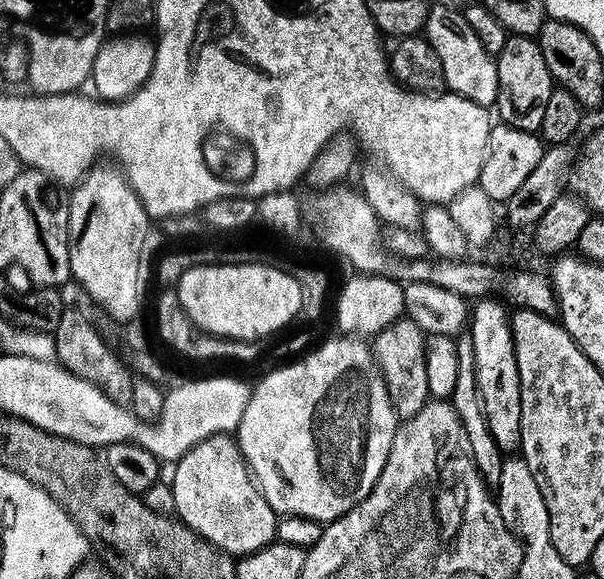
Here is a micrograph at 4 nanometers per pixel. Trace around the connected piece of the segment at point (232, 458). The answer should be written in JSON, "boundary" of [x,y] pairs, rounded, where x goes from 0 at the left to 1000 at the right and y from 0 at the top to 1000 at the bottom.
{"boundary":[[[389,751],[349,753],[328,763],[300,794],[290,796],[286,808],[291,810],[285,815],[281,834],[288,846],[290,889],[306,908],[320,912],[334,929],[346,933],[356,946],[366,946],[386,964],[396,964],[434,950],[457,933],[460,886],[424,841]]]}

